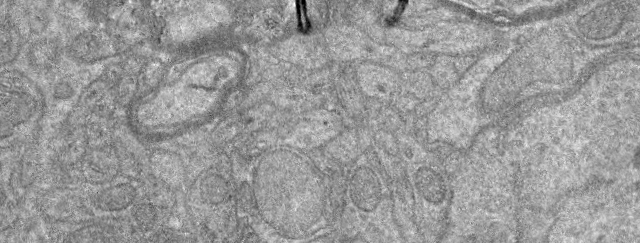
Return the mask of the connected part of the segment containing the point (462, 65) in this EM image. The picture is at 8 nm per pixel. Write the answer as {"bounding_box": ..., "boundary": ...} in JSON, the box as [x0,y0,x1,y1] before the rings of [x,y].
{"bounding_box":[428,53,480,90],"boundary":[[[480,53],[466,55],[438,54],[428,69],[435,85],[440,90],[452,87],[479,58]]]}

